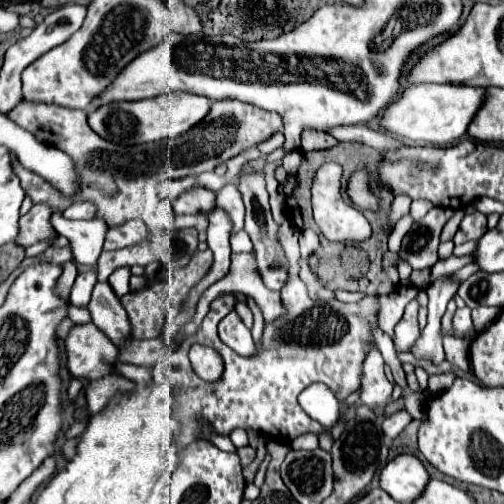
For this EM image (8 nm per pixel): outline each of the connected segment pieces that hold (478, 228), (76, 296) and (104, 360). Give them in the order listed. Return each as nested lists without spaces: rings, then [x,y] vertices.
[[[481,212],[465,214],[453,242],[463,244],[463,242],[469,242],[469,240],[479,240],[485,232],[487,232],[487,216],[485,214],[481,214]]]
[[[89,270],[89,272],[81,272],[81,274],[75,278],[75,284],[73,284],[69,302],[75,304],[75,306],[87,306],[95,282],[97,282],[97,274],[95,274],[93,270]]]
[[[75,324],[65,338],[65,362],[73,376],[101,378],[113,372],[115,344],[93,324]]]

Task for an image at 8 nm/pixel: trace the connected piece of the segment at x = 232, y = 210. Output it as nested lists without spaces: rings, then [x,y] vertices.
[[[231,182],[225,188],[221,188],[221,192],[217,194],[217,206],[221,206],[223,210],[227,210],[231,222],[233,222],[233,230],[231,234],[237,234],[239,230],[243,230],[243,218],[245,218],[245,206],[241,200],[241,194],[237,190],[237,186]]]

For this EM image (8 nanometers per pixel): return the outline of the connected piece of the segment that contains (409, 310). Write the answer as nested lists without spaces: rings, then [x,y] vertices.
[[[413,298],[405,306],[405,314],[395,326],[395,348],[397,352],[409,352],[413,342],[419,338],[419,322],[417,322],[417,312],[419,312],[419,302]]]

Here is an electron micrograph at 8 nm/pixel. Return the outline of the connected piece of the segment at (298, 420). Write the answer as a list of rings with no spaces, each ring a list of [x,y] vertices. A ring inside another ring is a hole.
[[[285,222],[279,232],[281,244],[289,258],[289,282],[281,290],[281,302],[285,306],[285,314],[277,318],[277,322],[267,322],[261,334],[261,342],[257,344],[257,354],[253,358],[241,358],[233,354],[229,346],[225,346],[217,334],[217,324],[234,309],[237,298],[234,292],[222,294],[221,298],[209,304],[209,312],[203,318],[197,334],[185,338],[181,348],[175,354],[169,354],[165,360],[165,374],[175,378],[177,386],[181,388],[177,394],[177,416],[181,420],[181,444],[189,444],[195,440],[203,440],[201,422],[211,424],[215,434],[229,436],[231,430],[255,430],[259,436],[269,434],[271,440],[291,442],[301,434],[313,432],[321,434],[327,432],[323,424],[309,418],[303,408],[299,406],[299,394],[315,384],[321,382],[331,388],[341,404],[339,422],[347,410],[347,398],[359,388],[361,382],[361,366],[365,362],[365,354],[377,348],[373,330],[379,328],[377,314],[379,314],[379,296],[365,296],[359,302],[339,302],[339,300],[319,300],[311,298],[307,286],[299,280],[299,230]],[[191,344],[207,344],[219,350],[225,360],[225,372],[219,382],[205,382],[201,380],[191,364],[189,364],[189,348]]]

